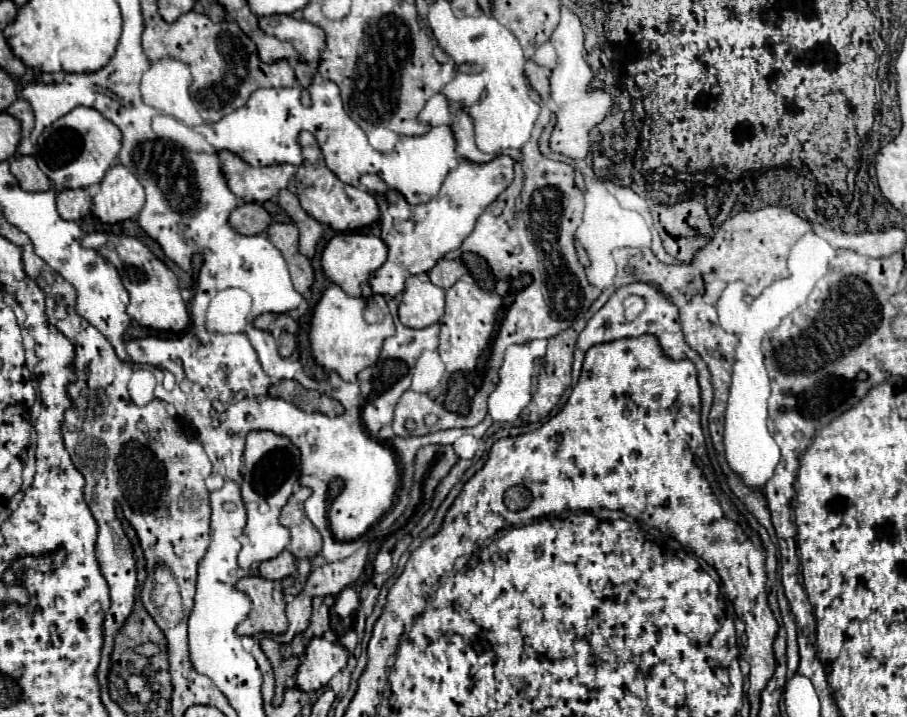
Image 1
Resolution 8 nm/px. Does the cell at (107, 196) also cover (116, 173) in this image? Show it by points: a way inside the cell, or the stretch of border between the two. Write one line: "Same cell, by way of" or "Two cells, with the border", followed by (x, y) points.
Same cell, by way of (107, 191)

